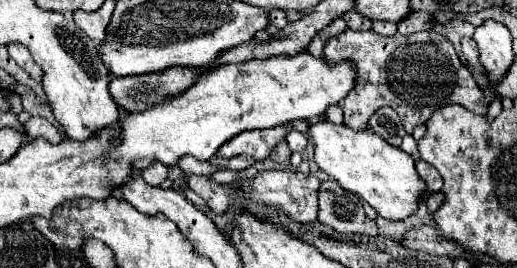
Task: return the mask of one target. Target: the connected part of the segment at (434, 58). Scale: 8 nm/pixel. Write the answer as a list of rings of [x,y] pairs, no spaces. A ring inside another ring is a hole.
[[[346,29],[326,43],[326,61],[350,61],[358,71],[354,91],[350,91],[348,99],[340,103],[340,107],[344,109],[344,123],[356,131],[368,129],[368,119],[384,105],[390,105],[400,115],[408,133],[412,133],[416,125],[426,123],[438,107],[450,103],[458,103],[478,115],[484,115],[488,111],[488,101],[474,81],[470,69],[460,61],[452,43],[436,31],[420,31],[410,37],[404,37],[400,33],[382,37],[372,29]]]

